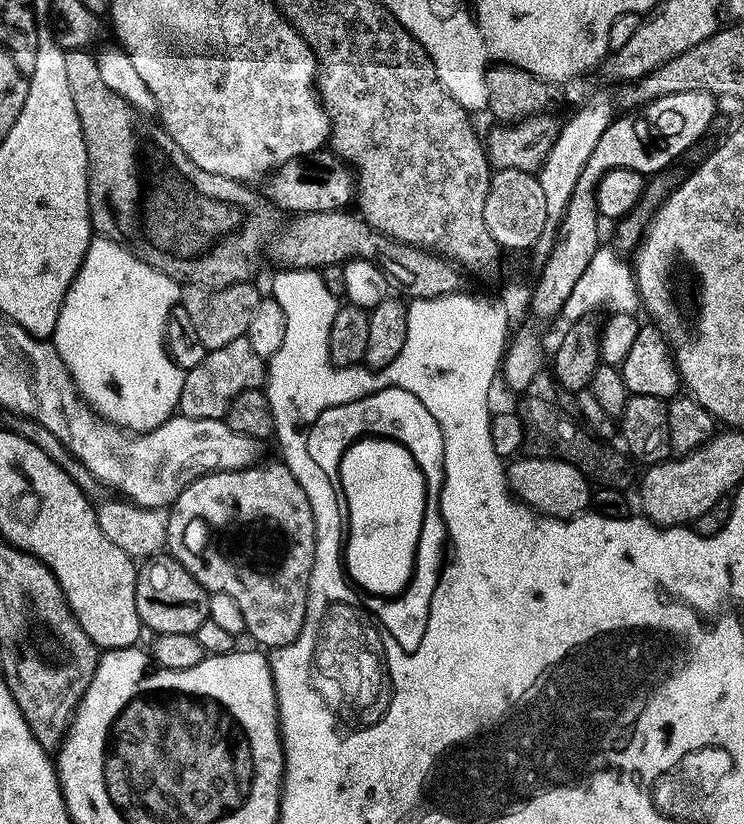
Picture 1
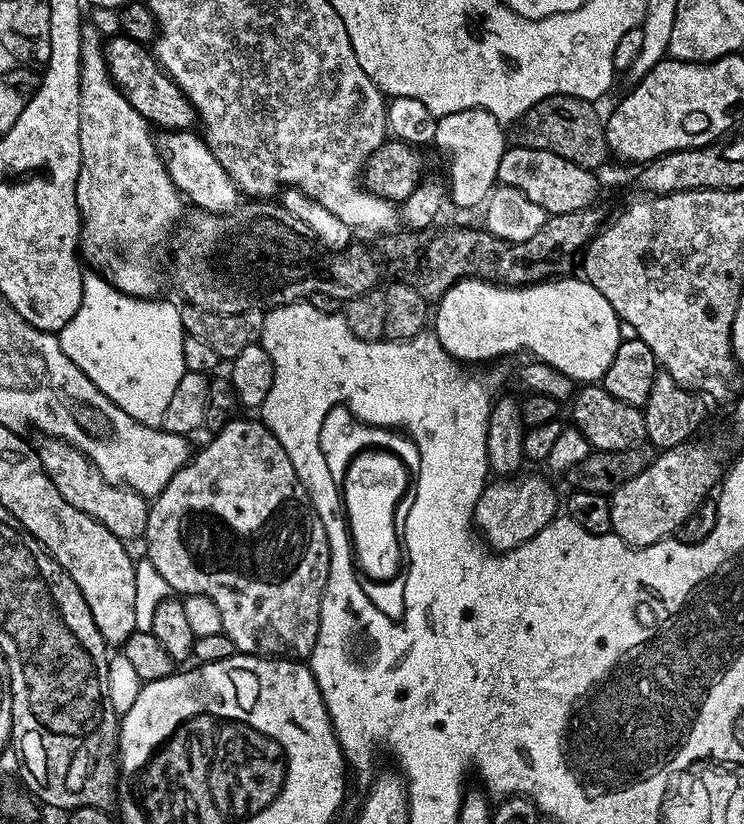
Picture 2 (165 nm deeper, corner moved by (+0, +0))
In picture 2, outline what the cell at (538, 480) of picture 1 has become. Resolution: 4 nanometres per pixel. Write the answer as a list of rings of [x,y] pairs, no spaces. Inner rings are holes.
[[[524,475],[493,479],[478,498],[474,524],[491,551],[509,552],[511,548],[524,544],[538,535],[558,515],[556,492],[552,489],[551,482],[540,476]]]

